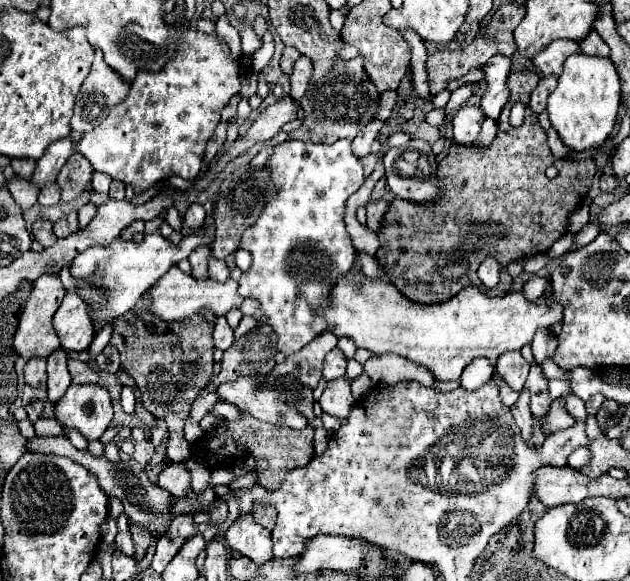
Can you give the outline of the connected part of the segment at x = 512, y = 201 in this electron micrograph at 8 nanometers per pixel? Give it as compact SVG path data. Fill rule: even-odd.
M519 69L509 75L507 85L509 85L509 101L503 107L499 119L497 119L497 137L489 147L465 147L465 145L451 145L447 159L442 161L438 167L439 185L443 185L443 197L435 201L435 205L415 205L411 201L403 199L393 199L389 205L389 211L383 219L383 227L377 233L381 247L375 255L379 261L383 273L387 279L411 301L415 303L441 303L451 297L455 297L461 289L475 285L481 293L497 293L505 295L511 291L511 275L507 273L507 265L511 261L527 259L537 253L547 253L547 249L567 233L567 219L569 215L577 209L579 201L587 195L591 181L597 173L595 161L593 159L583 159L583 161L573 161L573 159L555 159L551 155L551 149L547 145L547 135L537 123L537 115L527 107L525 121L521 127L511 127L509 123L509 113L511 107L517 101L529 103L531 91L537 87L539 75L533 69ZM549 165L555 165L559 169L559 177L547 179L545 169ZM493 257L501 265L501 277L499 283L493 289L487 289L479 277L477 277L477 267L483 263L483 259ZM449 261L467 261L469 271L461 279L443 279L435 267L443 267Z

